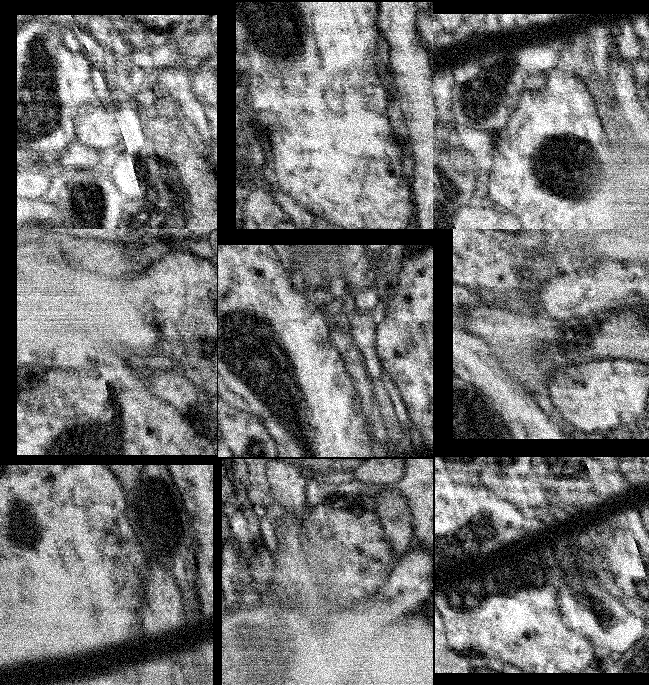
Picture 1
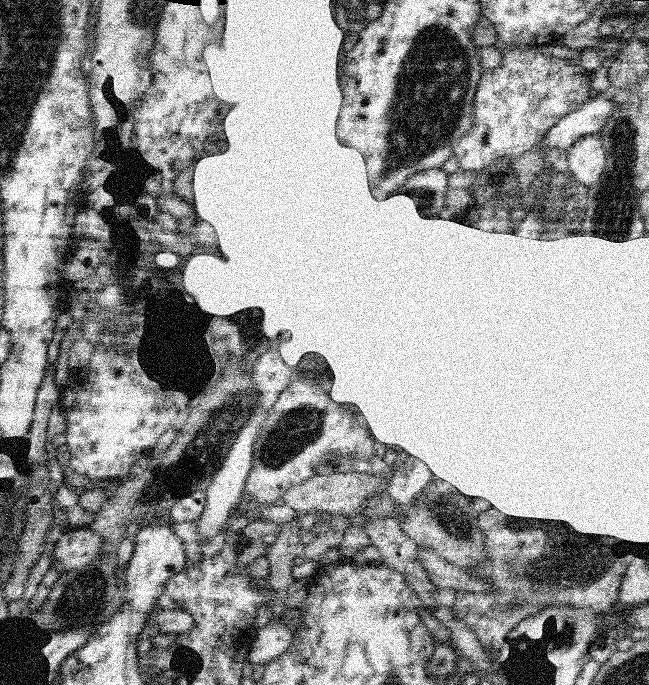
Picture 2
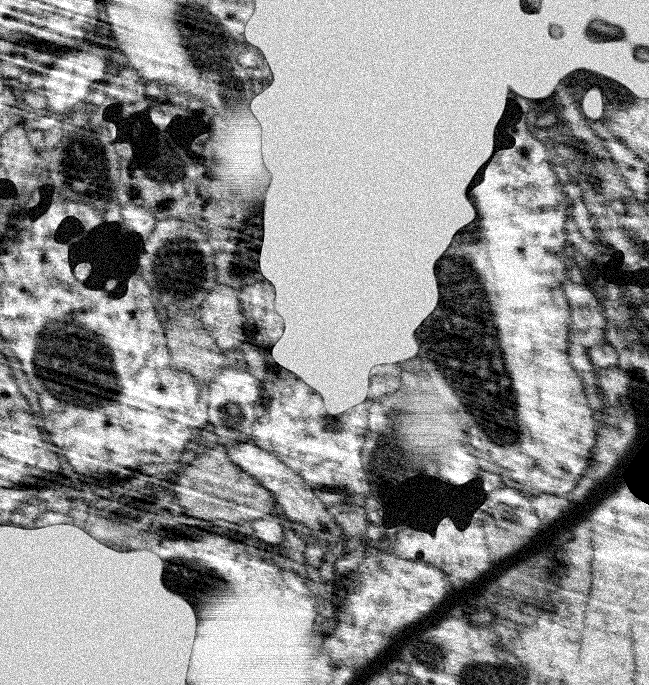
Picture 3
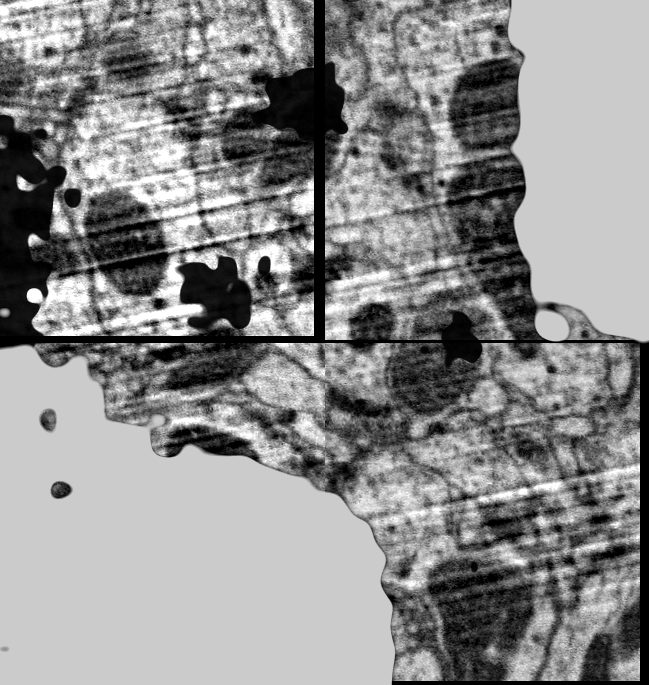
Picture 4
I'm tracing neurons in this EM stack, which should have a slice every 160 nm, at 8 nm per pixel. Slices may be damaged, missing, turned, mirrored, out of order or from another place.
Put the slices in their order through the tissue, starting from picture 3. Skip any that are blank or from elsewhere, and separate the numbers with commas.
3, 4, 1, 2

